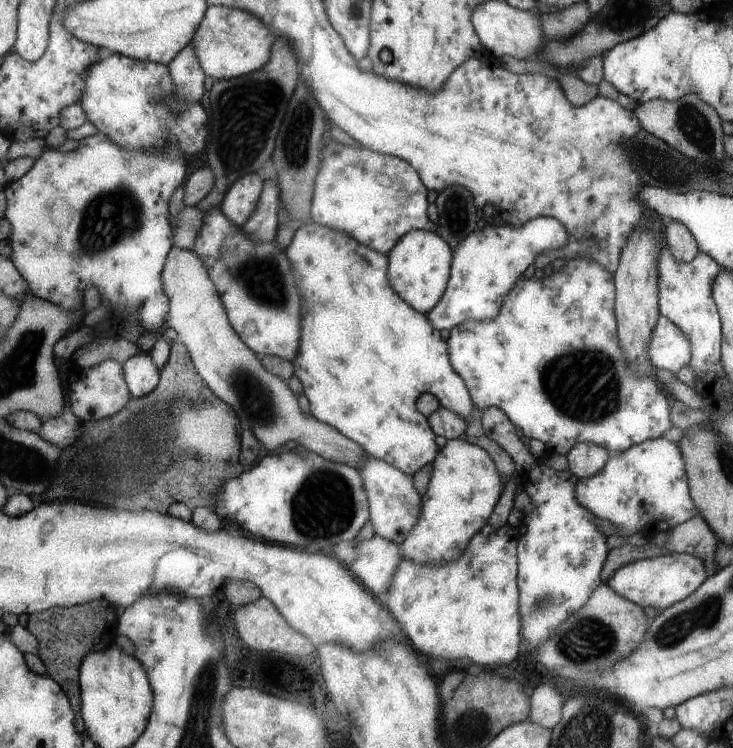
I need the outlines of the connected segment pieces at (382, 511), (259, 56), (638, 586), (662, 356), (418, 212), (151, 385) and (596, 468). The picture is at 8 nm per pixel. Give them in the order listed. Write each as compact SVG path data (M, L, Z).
M374 457L364 460L364 464L358 470L363 474L371 504L370 522L374 526L374 532L396 544L402 544L423 516L423 498L415 488L414 478L396 468L395 465Z
M212 5L207 8L191 44L206 76L218 81L258 71L271 59L275 40L276 34L272 32L271 26L260 20L255 13Z
M688 553L662 554L634 560L624 564L605 582L620 596L639 604L642 608L653 606L658 610L671 607L672 604L690 596L707 579L706 568L702 560Z
M660 315L651 340L651 362L655 369L668 370L675 375L680 368L691 362L691 352L692 342L687 334L667 316Z
M334 138L322 148L321 163L311 198L311 220L339 229L386 255L411 230L436 232L438 224L428 218L427 185L407 160L367 149L352 148Z
M147 347L129 358L123 364L126 373L127 386L134 398L142 398L159 386L159 376L162 374L152 362Z
M580 442L566 455L572 474L582 479L590 478L600 472L612 454L598 444Z

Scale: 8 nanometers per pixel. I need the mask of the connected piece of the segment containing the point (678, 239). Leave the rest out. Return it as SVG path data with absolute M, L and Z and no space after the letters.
M667 220L664 234L666 244L670 246L671 252L680 262L690 262L700 252L694 235L682 222Z

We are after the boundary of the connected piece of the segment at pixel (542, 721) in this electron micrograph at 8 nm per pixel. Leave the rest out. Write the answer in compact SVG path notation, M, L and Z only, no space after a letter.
M542 684L531 695L531 716L534 724L544 728L554 728L560 722L562 712L562 696L552 684Z

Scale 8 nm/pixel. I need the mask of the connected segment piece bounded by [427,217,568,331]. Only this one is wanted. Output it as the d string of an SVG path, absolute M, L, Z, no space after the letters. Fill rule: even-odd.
M538 217L532 220L529 220L523 227L516 227L509 224L494 224L494 225L486 225L482 230L472 231L470 235L467 236L466 239L460 243L458 248L454 249L454 262L451 266L451 278L450 282L447 284L447 290L444 291L443 298L439 300L434 308L431 311L427 312L428 320L431 320L431 323L435 325L439 330L452 330L455 326L466 322L466 320L494 320L496 316L500 314L500 308L503 307L504 298L508 296L508 292L512 290L512 288L516 285L516 280L520 279L520 276L524 275L524 272L528 270L528 266L535 262L535 259L538 258L539 254L542 252L550 252L550 250L558 250L558 248L562 248L565 246L566 242L568 242L568 233L566 232L566 227L563 224L560 224L559 220L550 217Z

